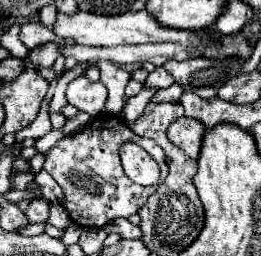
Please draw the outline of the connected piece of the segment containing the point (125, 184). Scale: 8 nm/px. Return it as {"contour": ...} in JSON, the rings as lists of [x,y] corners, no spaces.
{"contour":[[[102,113],[94,117],[92,123],[86,125],[76,135],[68,135],[60,139],[46,155],[44,169],[62,187],[64,191],[62,205],[68,211],[70,219],[80,227],[104,227],[112,219],[130,217],[138,213],[138,209],[146,203],[146,199],[158,189],[158,185],[152,185],[152,187],[136,185],[124,173],[120,165],[120,157],[118,157],[120,141],[134,141],[136,145],[144,147],[160,165],[160,171],[162,171],[160,177],[164,179],[168,175],[164,151],[152,139],[142,139],[136,133],[132,133],[130,127],[120,117],[110,115],[110,113]]]}

